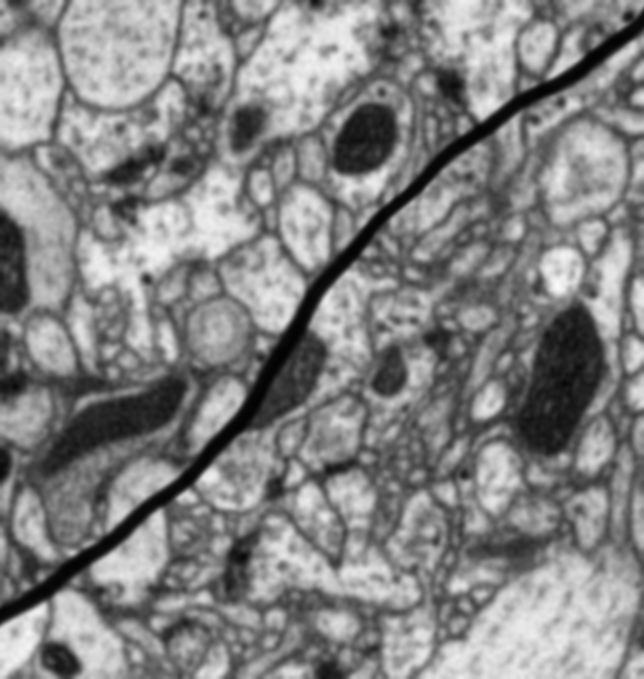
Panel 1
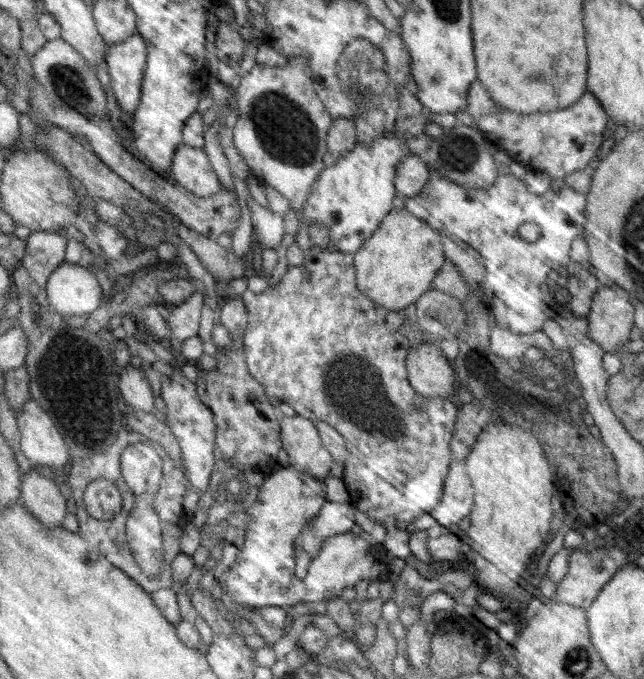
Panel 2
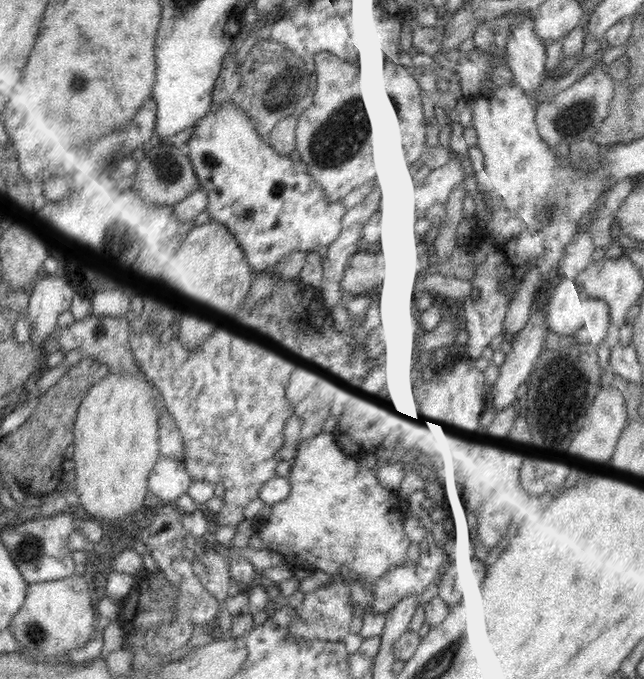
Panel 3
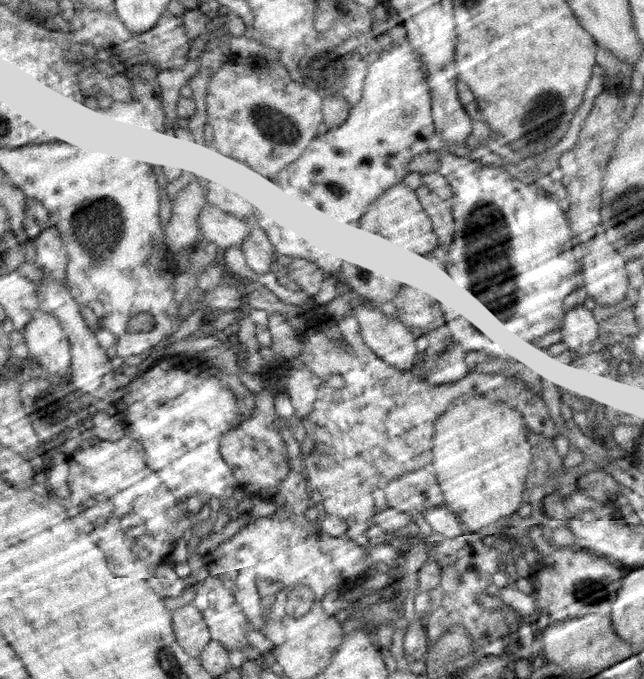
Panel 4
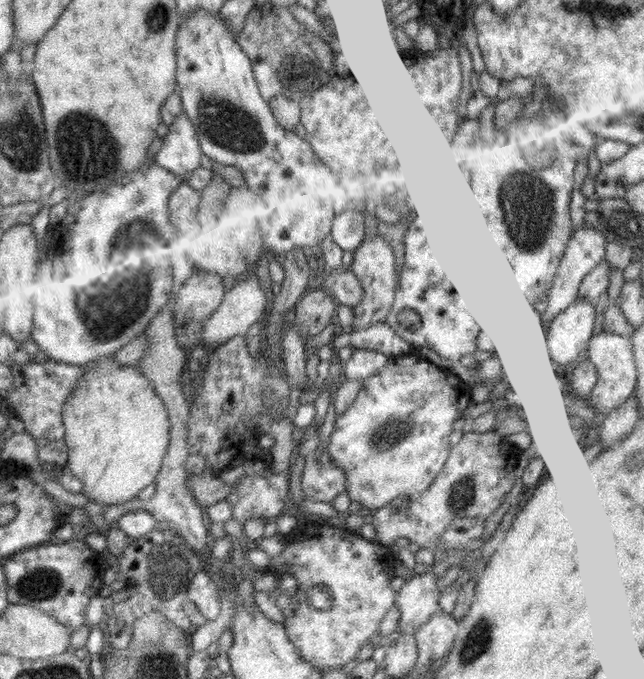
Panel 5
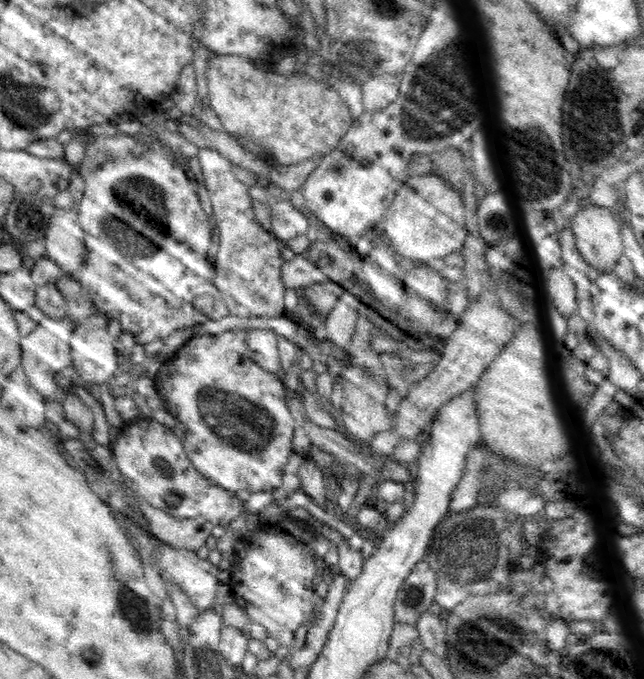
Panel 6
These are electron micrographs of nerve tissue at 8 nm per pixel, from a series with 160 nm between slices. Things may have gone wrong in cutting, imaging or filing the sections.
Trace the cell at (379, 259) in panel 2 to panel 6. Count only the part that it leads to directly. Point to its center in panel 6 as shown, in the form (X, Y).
(421, 222)

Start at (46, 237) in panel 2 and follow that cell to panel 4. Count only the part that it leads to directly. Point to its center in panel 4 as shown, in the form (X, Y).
(19, 296)

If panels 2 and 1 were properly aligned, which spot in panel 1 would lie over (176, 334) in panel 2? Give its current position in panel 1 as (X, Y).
(459, 326)

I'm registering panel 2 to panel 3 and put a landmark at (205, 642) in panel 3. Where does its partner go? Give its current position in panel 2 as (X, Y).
(422, 665)

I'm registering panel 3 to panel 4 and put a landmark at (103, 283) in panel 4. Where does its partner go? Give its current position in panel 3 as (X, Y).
(522, 257)

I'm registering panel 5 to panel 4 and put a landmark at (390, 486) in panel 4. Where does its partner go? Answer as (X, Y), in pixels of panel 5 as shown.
(203, 487)

